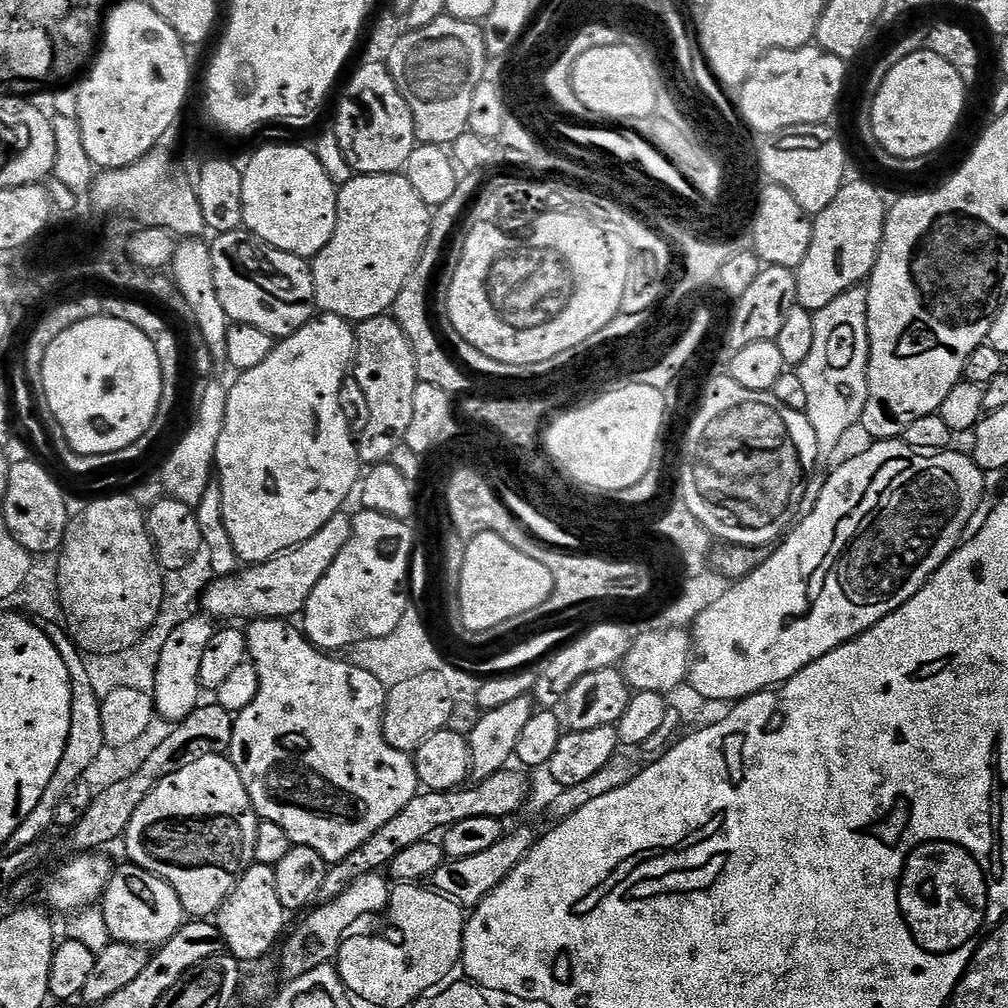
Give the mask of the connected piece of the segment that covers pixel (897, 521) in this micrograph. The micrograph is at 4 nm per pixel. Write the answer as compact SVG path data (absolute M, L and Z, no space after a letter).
M900 438L877 440L869 445L865 452L850 457L845 464L840 464L833 470L832 476L827 477L825 488L817 500L815 510L803 517L799 521L801 524L797 523L783 537L782 543L779 545L781 548L777 552L773 551L767 562L758 566L758 570L754 570L742 580L735 581L721 600L703 610L694 621L694 627L690 632L694 641L690 685L692 684L693 690L702 699L739 702L748 696L753 696L756 692L766 692L786 683L790 678L797 676L806 666L818 662L818 658L830 654L838 646L849 644L866 630L870 630L875 624L882 622L882 618L894 614L894 610L898 610L903 604L910 602L910 598L914 598L914 594L918 594L918 590L922 590L922 586L956 551L966 526L977 515L976 511L979 510L980 503L984 500L986 474L976 465L976 461L972 459L971 455L964 453L963 456L960 452L952 452L953 450L945 450L935 454L915 452L910 446L906 446L903 439Z

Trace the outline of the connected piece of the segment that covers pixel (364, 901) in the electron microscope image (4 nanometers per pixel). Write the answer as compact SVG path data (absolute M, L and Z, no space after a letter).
M371 872L363 878L358 878L358 882L350 885L350 890L342 890L338 898L325 900L319 906L313 907L303 917L305 920L293 932L291 929L287 933L283 941L284 949L282 949L283 944L279 949L279 952L281 951L280 968L285 972L285 977L288 980L297 980L299 976L310 974L310 970L318 966L332 964L337 959L340 943L349 924L357 922L363 915L373 915L374 907L387 909L392 897L392 889L393 885L384 872Z

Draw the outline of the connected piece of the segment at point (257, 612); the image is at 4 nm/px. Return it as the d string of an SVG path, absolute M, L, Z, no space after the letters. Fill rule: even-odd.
M341 510L318 530L318 534L302 542L299 548L292 548L283 556L275 556L264 564L253 564L230 576L222 576L212 581L203 592L202 607L209 617L220 622L248 622L253 618L282 620L301 615L318 582L334 566L334 558L342 554L342 546L350 542L353 517ZM296 616L296 617L292 617ZM220 619L220 620L219 620ZM240 619L240 620L236 620Z

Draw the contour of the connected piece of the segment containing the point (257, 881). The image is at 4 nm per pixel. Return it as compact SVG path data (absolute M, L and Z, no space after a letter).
M253 863L251 868L244 871L242 878L214 917L216 928L224 939L225 949L241 962L262 959L272 947L277 947L278 941L285 935L286 909L282 906L282 898L278 898L278 890L274 886L275 873L275 868Z

